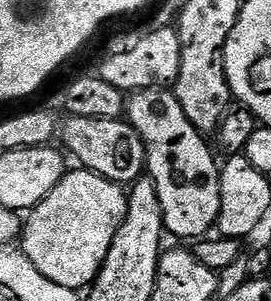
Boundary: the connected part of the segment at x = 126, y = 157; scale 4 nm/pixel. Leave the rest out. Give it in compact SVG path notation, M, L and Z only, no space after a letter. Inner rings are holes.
M68 117L59 130L59 140L64 140L63 148L77 157L79 164L99 177L114 181L124 187L145 176L148 153L142 139L127 120L121 119L86 119L85 117Z

